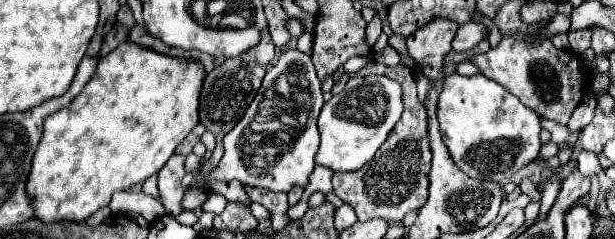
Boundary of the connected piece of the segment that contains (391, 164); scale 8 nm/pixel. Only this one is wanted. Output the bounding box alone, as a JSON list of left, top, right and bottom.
[332,62,430,222]

